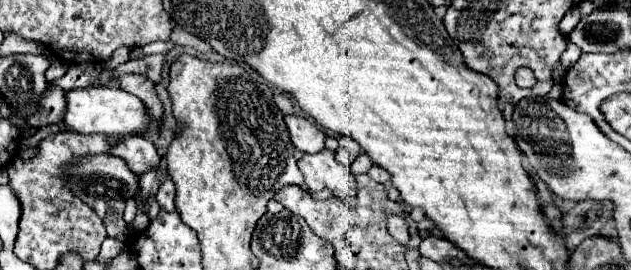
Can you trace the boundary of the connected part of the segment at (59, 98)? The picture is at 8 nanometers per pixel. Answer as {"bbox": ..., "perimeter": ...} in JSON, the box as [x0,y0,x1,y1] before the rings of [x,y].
{"bbox":[29,87,65,127],"perimeter":[[[53,87],[45,91],[45,97],[41,99],[43,111],[37,117],[31,117],[29,123],[37,123],[37,127],[45,127],[49,123],[61,123],[61,117],[65,115],[65,91],[59,87]]]}

